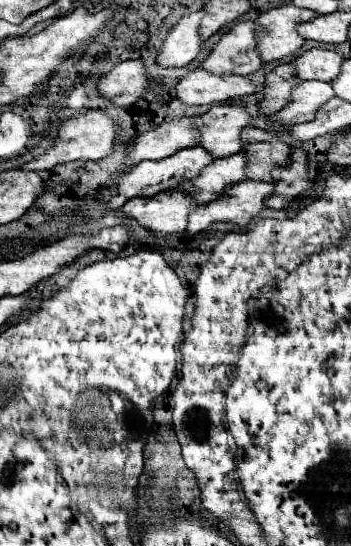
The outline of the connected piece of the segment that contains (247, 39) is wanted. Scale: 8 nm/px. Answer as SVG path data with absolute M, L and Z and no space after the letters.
M240 22L234 24L210 50L208 58L200 64L200 68L226 76L226 74L240 74L248 76L256 72L262 62L256 52L256 22Z

